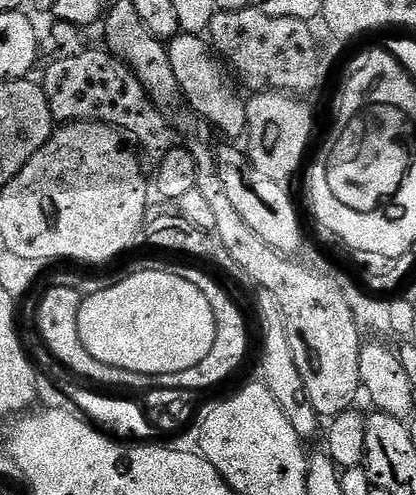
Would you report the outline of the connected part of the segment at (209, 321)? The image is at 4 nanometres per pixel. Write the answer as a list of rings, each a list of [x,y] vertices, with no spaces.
[[[139,270],[136,274],[128,276],[124,282],[119,282],[116,286],[111,286],[108,290],[99,290],[95,295],[84,297],[79,315],[77,316],[77,332],[81,332],[81,344],[89,348],[89,356],[97,356],[101,364],[109,364],[113,368],[128,370],[134,374],[150,374],[152,376],[162,376],[165,374],[180,374],[197,364],[201,364],[209,356],[209,352],[215,343],[215,324],[217,319],[213,316],[213,308],[209,308],[209,300],[193,284],[187,281],[186,277],[170,274],[167,270]]]

